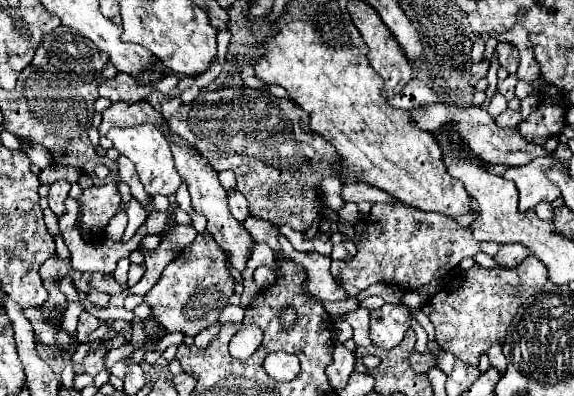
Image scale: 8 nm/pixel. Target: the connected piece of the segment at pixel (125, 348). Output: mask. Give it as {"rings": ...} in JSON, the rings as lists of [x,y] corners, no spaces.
{"rings":[[[130,342],[123,344],[121,347],[111,349],[105,356],[105,366],[111,368],[115,362],[118,362],[122,359],[131,358],[132,354],[135,352],[135,349],[130,344]]]}

